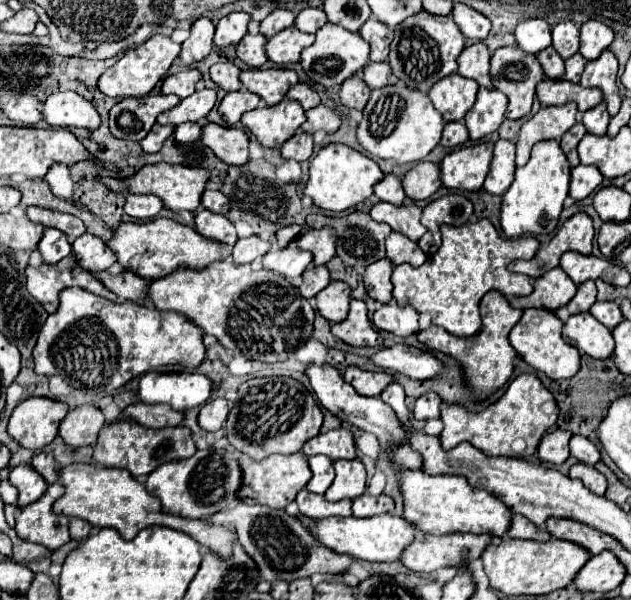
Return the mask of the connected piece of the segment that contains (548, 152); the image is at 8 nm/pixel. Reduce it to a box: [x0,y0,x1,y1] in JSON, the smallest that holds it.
[500,141,570,237]

